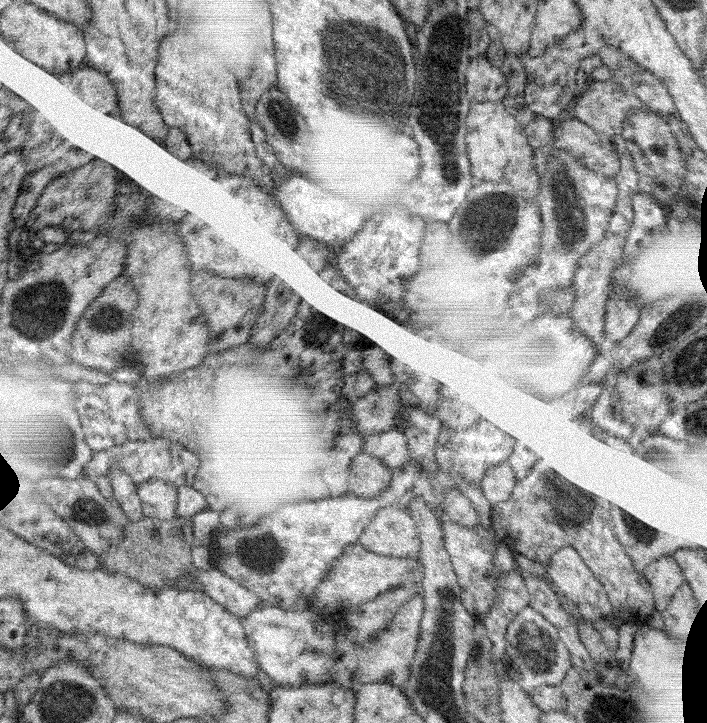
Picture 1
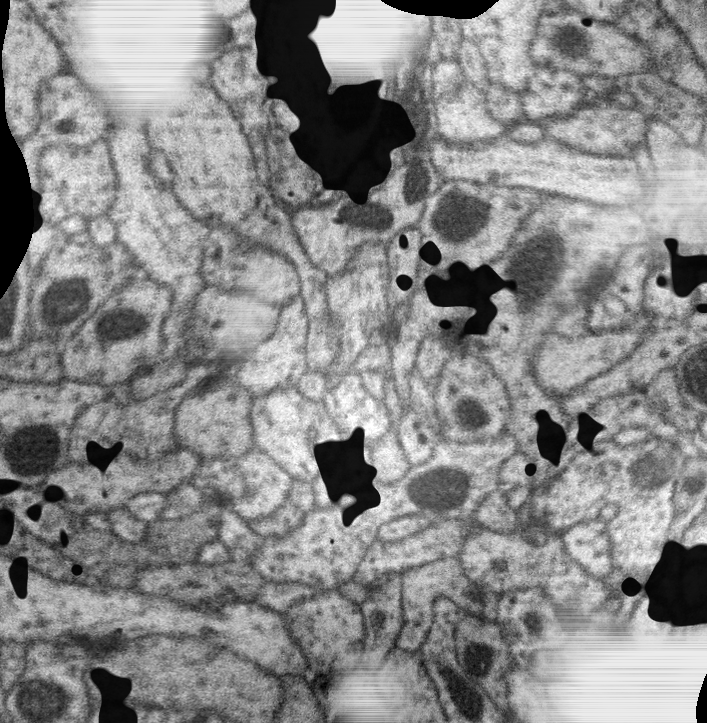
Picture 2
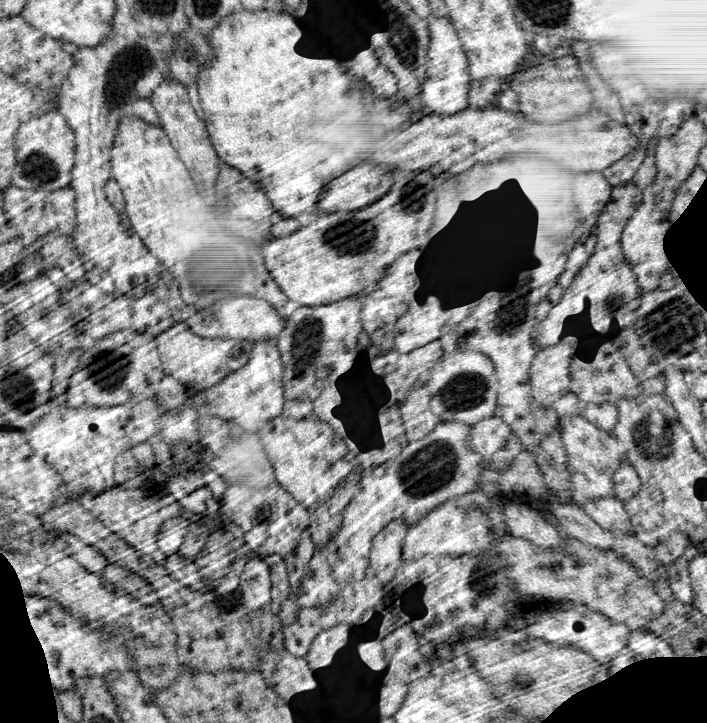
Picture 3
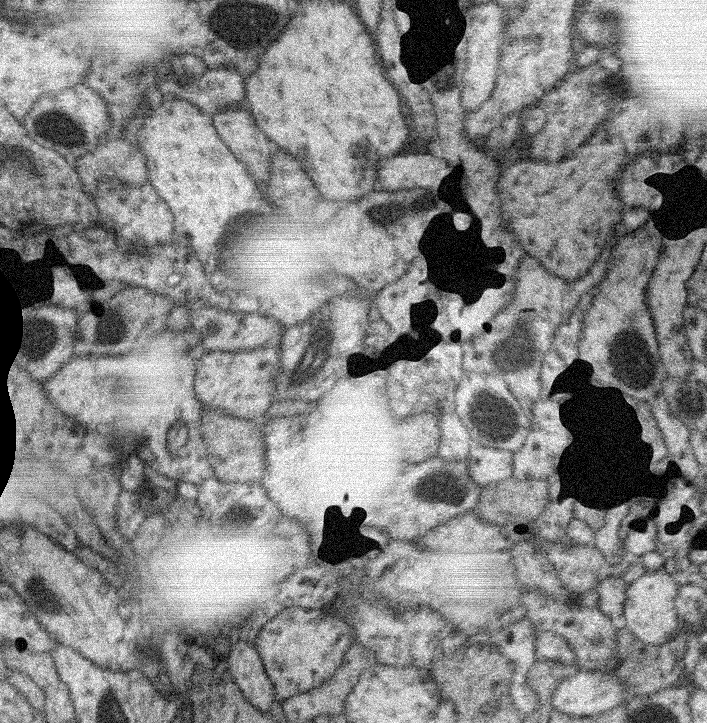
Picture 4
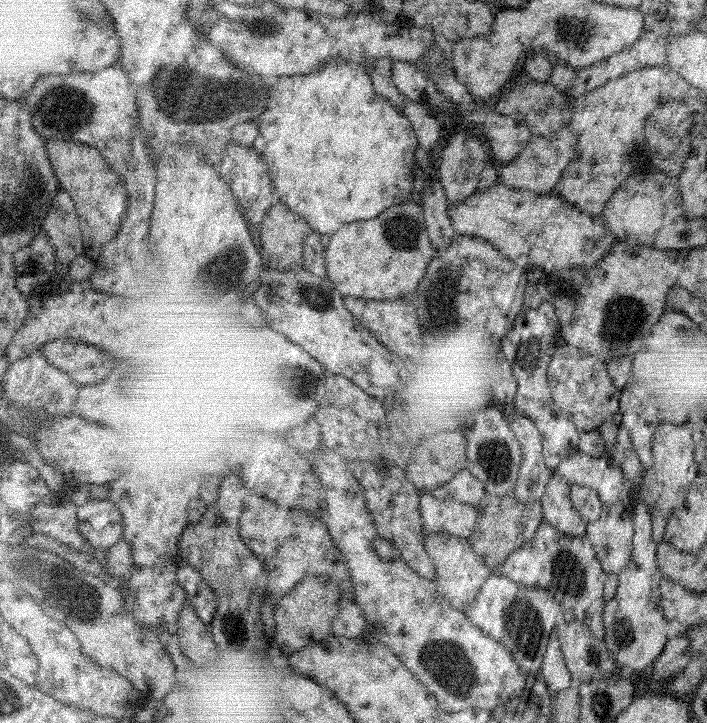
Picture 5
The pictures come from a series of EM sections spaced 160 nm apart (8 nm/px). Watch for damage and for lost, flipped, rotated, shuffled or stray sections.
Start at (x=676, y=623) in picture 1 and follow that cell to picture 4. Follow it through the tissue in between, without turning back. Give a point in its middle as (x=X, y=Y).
(x=693, y=602)

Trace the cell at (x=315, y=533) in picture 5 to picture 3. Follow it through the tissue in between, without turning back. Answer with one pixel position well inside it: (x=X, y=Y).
(x=272, y=522)

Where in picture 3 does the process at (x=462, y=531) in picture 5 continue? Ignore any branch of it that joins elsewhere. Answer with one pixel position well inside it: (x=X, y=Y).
(x=491, y=434)

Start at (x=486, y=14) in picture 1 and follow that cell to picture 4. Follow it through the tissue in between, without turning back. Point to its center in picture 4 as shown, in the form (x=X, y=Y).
(x=541, y=2)

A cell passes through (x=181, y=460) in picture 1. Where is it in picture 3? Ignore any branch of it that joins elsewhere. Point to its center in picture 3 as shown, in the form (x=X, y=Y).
(x=136, y=515)

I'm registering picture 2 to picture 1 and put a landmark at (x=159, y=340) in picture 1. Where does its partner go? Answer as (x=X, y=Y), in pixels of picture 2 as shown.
(x=185, y=340)

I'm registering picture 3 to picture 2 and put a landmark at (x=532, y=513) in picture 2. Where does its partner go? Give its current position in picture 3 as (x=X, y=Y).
(x=539, y=486)

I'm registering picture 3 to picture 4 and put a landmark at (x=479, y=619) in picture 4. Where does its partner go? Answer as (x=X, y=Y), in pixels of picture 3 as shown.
(x=530, y=619)

